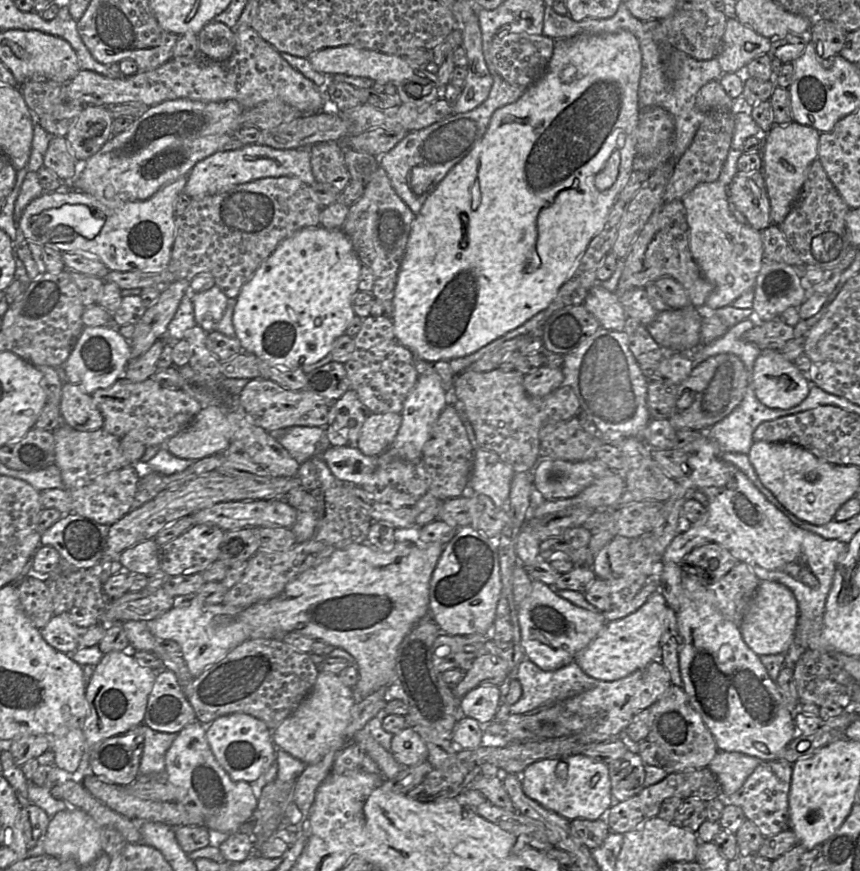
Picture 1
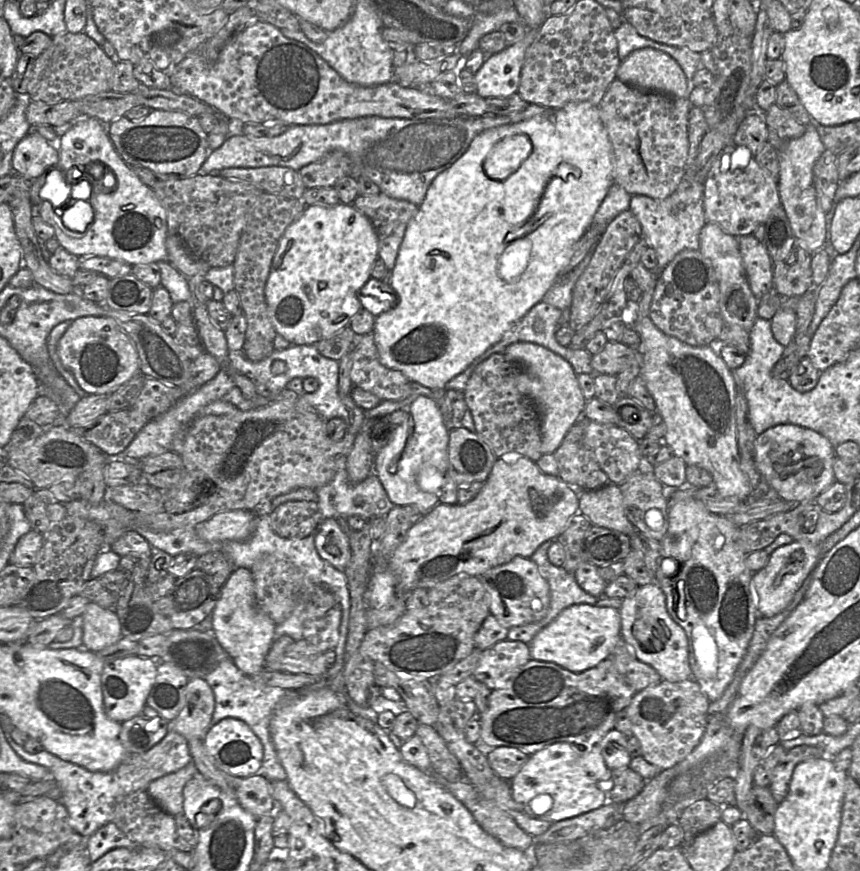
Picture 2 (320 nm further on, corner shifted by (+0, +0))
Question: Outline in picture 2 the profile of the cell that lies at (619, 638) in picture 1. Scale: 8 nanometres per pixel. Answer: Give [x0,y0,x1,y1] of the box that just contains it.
[528,603,621,673]

